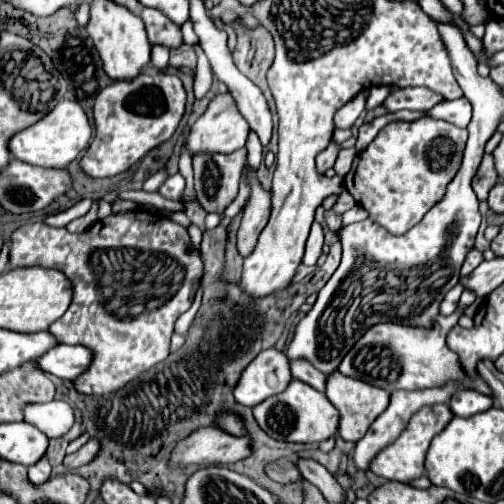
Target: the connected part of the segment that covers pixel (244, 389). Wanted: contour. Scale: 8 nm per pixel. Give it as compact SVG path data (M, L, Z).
M266 349L244 369L234 387L234 399L240 405L254 407L266 397L282 393L290 379L288 357L278 349Z

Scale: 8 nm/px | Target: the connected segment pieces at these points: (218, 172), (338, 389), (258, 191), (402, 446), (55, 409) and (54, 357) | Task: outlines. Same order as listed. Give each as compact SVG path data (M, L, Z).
M236 149L232 153L196 153L194 155L194 181L198 203L208 213L218 213L234 201L238 195L240 171L246 165L248 149Z
M338 369L328 373L326 375L326 397L328 401L338 409L340 413L340 421L338 421L338 435L344 439L344 441L358 441L366 431L368 427L372 425L372 421L388 407L390 403L390 393L386 393L384 389L378 389L378 387L372 387L364 381L358 381L358 379L352 379L352 377L346 377L342 375Z
M248 169L250 183L252 183L252 195L244 207L242 223L238 227L238 253L242 257L250 255L256 247L260 231L266 227L268 215L270 215L270 193L264 191L256 179L256 173Z
M436 403L432 407L422 407L420 411L416 411L406 429L400 433L400 437L386 445L372 461L370 461L370 471L378 477L384 477L388 481L402 481L402 483L408 483L416 477L420 477L424 473L424 455L428 451L428 445L432 441L432 437L436 437L452 419L452 411L448 405L442 405L442 403Z
M50 401L42 405L28 405L24 409L24 421L38 427L46 433L46 437L56 439L70 431L74 425L74 413L66 401Z
M56 345L34 359L34 363L44 373L72 381L78 373L86 371L86 365L90 365L90 349L80 345Z

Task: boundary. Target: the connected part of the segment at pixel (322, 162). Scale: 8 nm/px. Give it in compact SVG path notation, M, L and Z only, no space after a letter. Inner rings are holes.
M330 143L330 145L328 145L328 147L326 147L318 157L316 157L318 171L320 171L320 173L328 171L328 169L334 165L334 161L336 161L338 153L340 153L340 145L338 145L338 143Z

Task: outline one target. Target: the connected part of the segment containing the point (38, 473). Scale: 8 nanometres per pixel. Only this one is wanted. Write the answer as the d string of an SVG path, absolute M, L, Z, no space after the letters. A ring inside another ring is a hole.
M42 457L40 461L36 461L34 465L28 467L28 475L30 475L32 483L44 483L44 481L48 481L50 473L52 473L52 465L50 465L48 457Z

